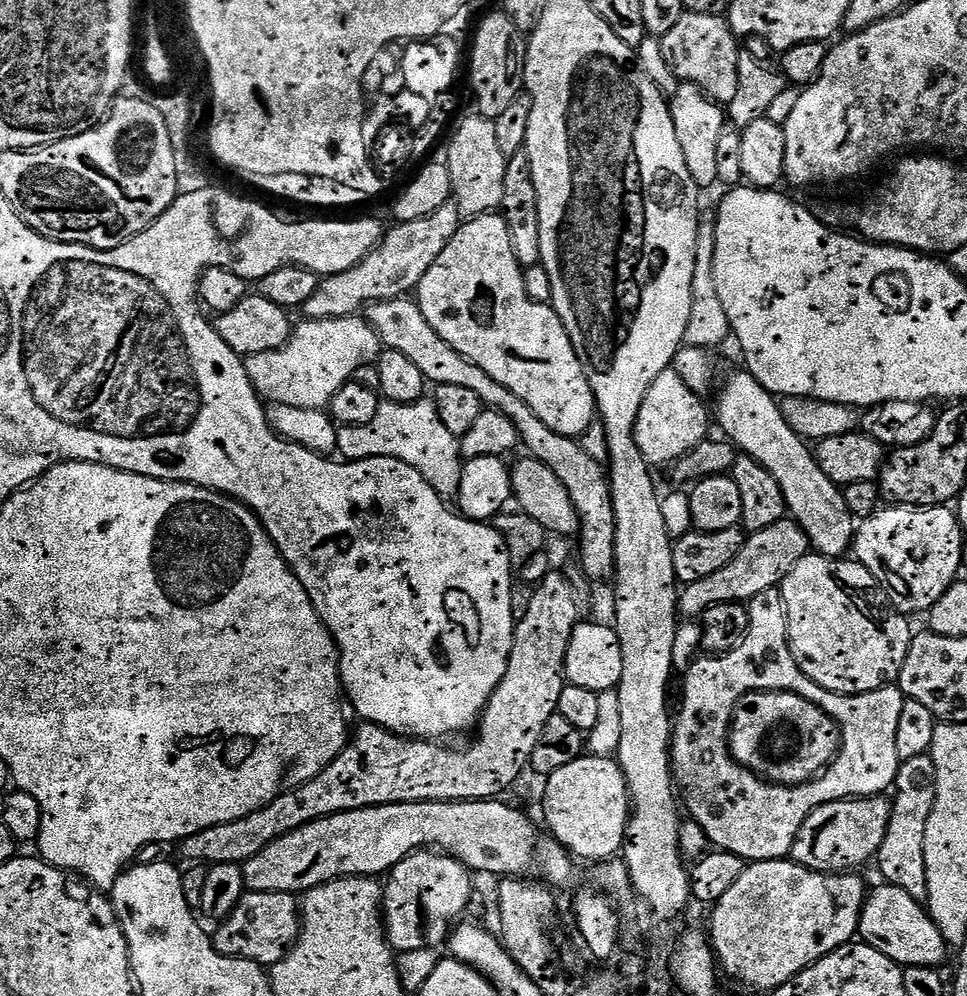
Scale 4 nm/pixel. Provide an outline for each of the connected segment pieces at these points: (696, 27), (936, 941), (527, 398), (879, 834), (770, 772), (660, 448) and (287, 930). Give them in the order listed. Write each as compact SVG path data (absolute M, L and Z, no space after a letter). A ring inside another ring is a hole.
M685 12L682 18L678 18L678 26L674 26L674 30L670 30L670 34L659 37L659 42L662 58L666 58L666 66L670 66L677 81L698 86L721 106L734 102L734 94L738 94L738 62L742 49L736 45L738 37L724 16Z
M885 883L883 887L876 888L873 892L871 889L867 893L864 909L860 911L859 939L904 968L940 968L946 945L938 926L929 916L927 907L921 901L910 898L906 890L895 888L889 883Z
M489 214L465 219L454 238L450 238L446 250L438 254L438 262L426 270L414 296L422 314L426 314L426 322L438 330L442 339L450 342L458 354L482 366L494 382L502 382L506 390L518 394L518 398L522 398L522 402L526 402L526 406L530 406L530 410L534 410L534 414L538 414L550 430L563 436L580 438L597 419L596 395L594 390L590 390L590 382L582 370L582 362L576 357L570 334L566 334L566 326L562 326L551 303L539 304L526 294L524 269L518 258L514 258L510 230L503 215Z
M884 794L826 802L826 806L818 806L818 810L811 812L806 822L802 822L802 830L798 830L798 838L792 847L791 859L815 872L848 874L860 870L882 846L890 826L891 813L892 805Z
M748 692L736 703L730 733L732 757L763 780L805 784L819 776L840 751L840 727L814 702L793 692Z
M675 367L667 368L662 374L658 374L658 378L654 378L654 382L642 402L642 410L635 428L636 444L642 450L649 465L665 464L666 466L675 463L694 446L700 445L704 439L709 437L708 428L712 426L710 408L709 405L707 408L700 400L703 400L701 393L690 390L690 386L686 386L686 382L682 382L682 378L676 373Z
M245 891L236 909L217 927L216 936L214 932L214 943L224 956L271 966L288 957L300 938L301 923L302 904L293 893Z

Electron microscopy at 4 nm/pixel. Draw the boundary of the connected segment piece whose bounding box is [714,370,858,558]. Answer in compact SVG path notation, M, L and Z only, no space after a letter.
M740 370L729 378L720 394L720 398L714 404L714 420L725 437L743 455L757 460L766 471L778 482L778 486L784 495L785 509L790 513L791 519L799 524L801 530L808 536L808 543L821 556L840 558L844 552L853 547L857 521L854 519L850 509L846 506L846 498L841 485L835 484L822 470L822 466L816 461L815 451L794 430L790 430L790 422L782 414L777 397L773 396L758 383L746 370Z

